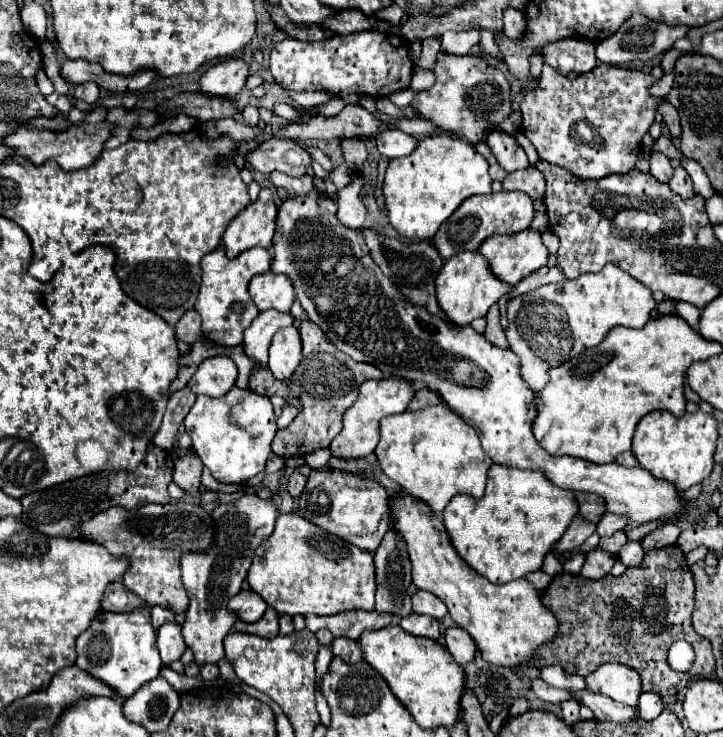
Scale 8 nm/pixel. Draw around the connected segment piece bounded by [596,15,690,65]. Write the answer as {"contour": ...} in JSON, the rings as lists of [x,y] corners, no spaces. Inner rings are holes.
{"contour":[[[634,15],[632,19],[626,21],[626,25],[622,25],[618,29],[618,33],[614,33],[612,37],[600,41],[596,45],[596,57],[600,63],[608,63],[608,65],[622,65],[622,63],[628,63],[628,61],[634,61],[634,59],[640,59],[640,61],[650,61],[662,53],[666,53],[668,49],[672,49],[672,45],[678,41],[678,39],[684,39],[688,35],[688,27],[686,25],[676,25],[676,27],[668,27],[668,25],[660,25],[660,23],[654,23],[642,15]]]}

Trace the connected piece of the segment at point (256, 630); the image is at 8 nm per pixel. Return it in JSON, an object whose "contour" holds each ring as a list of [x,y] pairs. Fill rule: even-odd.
{"contour":[[[268,607],[268,611],[264,613],[264,617],[256,623],[246,623],[246,621],[236,621],[234,625],[234,631],[242,631],[242,633],[252,633],[252,635],[258,635],[258,637],[266,637],[266,639],[274,639],[280,635],[280,629],[278,629],[278,611]]]}

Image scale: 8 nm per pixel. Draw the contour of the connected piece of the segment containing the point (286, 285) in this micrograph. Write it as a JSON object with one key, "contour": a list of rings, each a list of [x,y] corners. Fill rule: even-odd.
{"contour":[[[272,271],[256,275],[254,281],[250,281],[250,297],[260,311],[278,309],[280,313],[290,313],[296,299],[290,279],[284,275],[274,275]]]}

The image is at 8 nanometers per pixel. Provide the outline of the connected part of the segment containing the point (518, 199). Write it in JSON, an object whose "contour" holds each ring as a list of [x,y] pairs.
{"contour":[[[500,191],[500,193],[490,193],[490,195],[474,195],[474,197],[468,197],[452,213],[452,217],[440,225],[432,243],[442,255],[442,259],[450,259],[458,251],[476,251],[480,243],[492,233],[510,235],[510,233],[528,229],[532,223],[532,217],[534,217],[534,205],[532,205],[532,199],[526,197],[524,193]]]}

